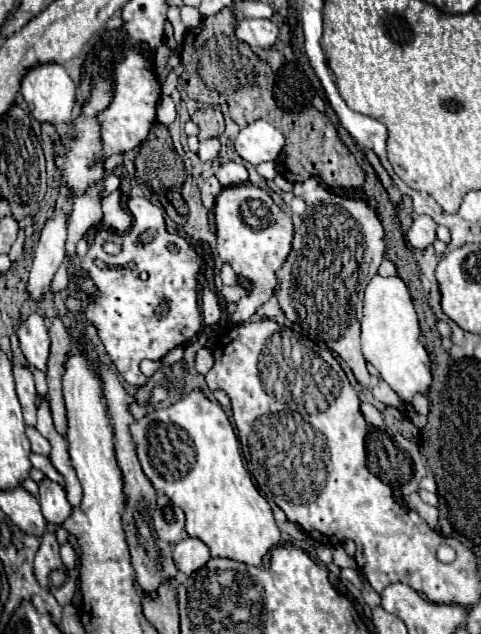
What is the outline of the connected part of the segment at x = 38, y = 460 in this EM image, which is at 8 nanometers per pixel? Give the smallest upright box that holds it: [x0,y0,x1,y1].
[30,452,65,487]

